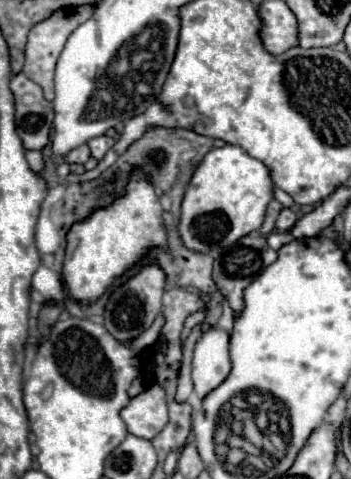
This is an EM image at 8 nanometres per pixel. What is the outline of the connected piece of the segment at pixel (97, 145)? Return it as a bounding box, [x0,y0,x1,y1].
[87,136,113,160]

